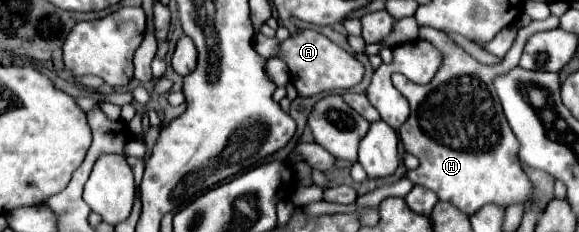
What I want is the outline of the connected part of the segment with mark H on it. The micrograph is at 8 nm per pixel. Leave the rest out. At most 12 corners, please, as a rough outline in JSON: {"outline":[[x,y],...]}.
{"outline":[[556,16],[518,30],[504,60],[476,62],[444,32],[426,86],[392,76],[412,184],[468,216],[532,200],[494,78]]}

